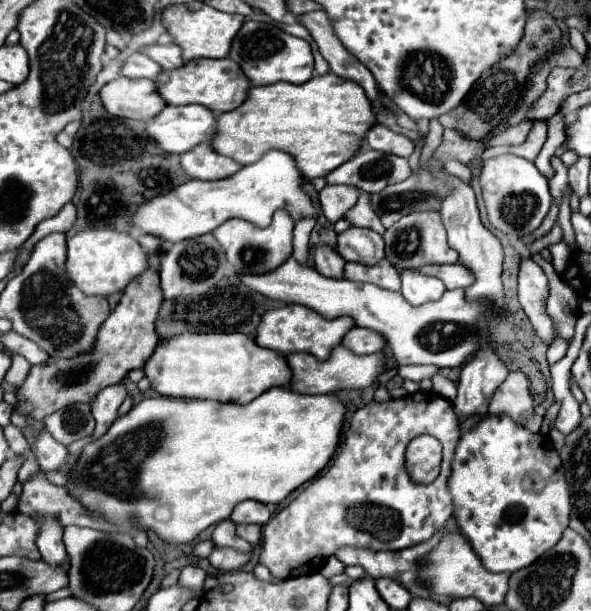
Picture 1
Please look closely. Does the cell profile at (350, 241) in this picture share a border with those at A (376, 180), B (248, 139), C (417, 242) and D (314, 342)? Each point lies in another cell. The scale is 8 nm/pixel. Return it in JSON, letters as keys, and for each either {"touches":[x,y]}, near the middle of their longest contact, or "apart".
{"A":"apart","B":"apart","C":{"touches":[384,245]},"D":"apart"}

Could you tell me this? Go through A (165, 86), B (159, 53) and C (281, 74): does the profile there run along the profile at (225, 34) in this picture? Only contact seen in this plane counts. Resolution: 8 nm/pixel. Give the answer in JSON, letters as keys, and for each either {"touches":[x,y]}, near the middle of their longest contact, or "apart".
{"A":{"touches":[206,57]},"B":{"touches":[180,52]},"C":{"touches":[234,37]}}

